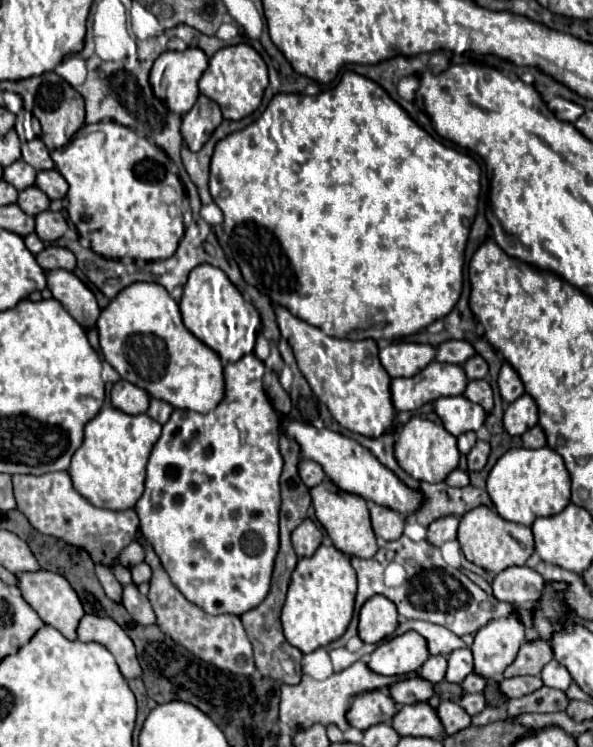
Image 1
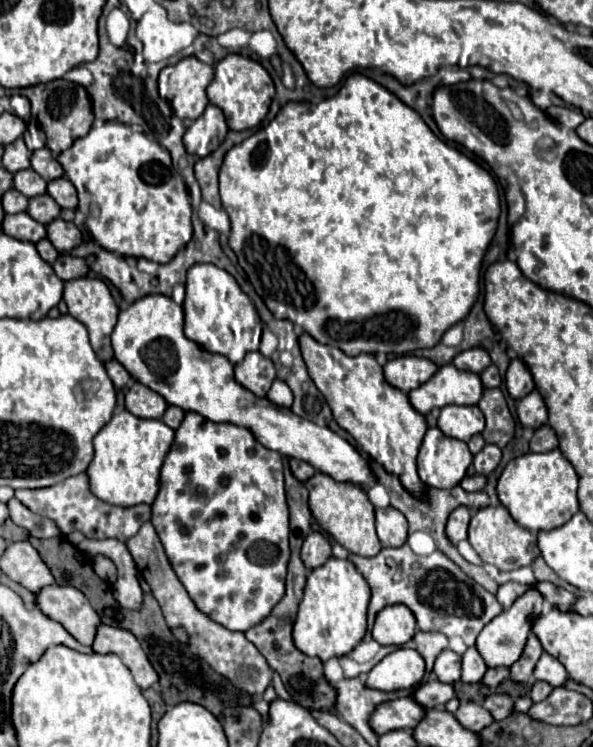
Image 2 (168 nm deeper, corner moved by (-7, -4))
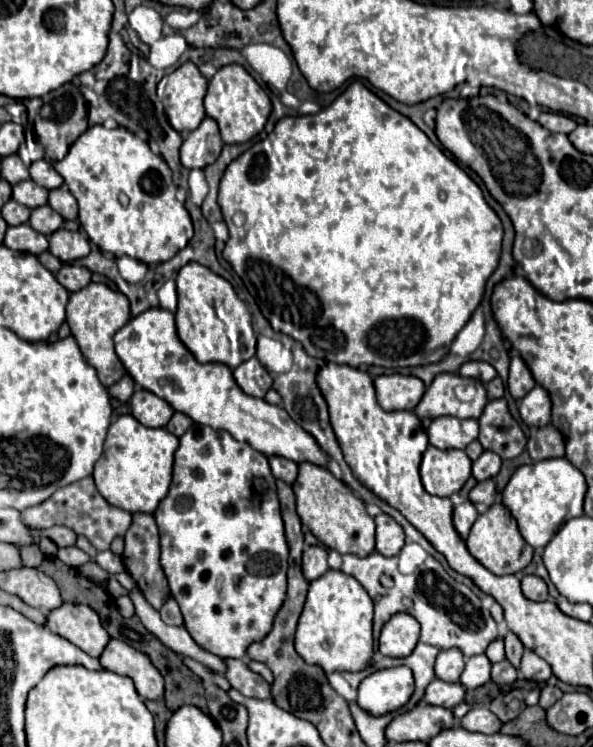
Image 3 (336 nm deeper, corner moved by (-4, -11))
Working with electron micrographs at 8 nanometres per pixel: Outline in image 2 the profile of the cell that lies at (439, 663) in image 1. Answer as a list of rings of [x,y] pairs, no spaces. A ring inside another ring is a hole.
[[[443,649],[439,653],[439,657],[435,659],[435,667],[433,673],[437,675],[439,681],[443,683],[455,683],[461,677],[461,655],[457,655],[451,649]]]

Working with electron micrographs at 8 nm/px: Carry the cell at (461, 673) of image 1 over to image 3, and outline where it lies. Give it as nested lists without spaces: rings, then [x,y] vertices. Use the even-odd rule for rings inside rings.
[[[480,654],[480,656],[472,656],[466,660],[466,668],[460,676],[460,682],[468,688],[468,690],[474,690],[474,688],[480,688],[482,684],[490,682],[490,668],[492,668],[492,662],[488,660],[486,654]]]

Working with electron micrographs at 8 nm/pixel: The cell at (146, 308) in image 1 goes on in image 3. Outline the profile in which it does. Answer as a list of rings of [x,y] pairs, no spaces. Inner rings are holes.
[[[150,308],[134,316],[114,336],[116,354],[128,374],[144,390],[154,392],[166,400],[176,412],[190,416],[194,422],[214,430],[226,430],[236,440],[248,442],[264,456],[282,456],[294,462],[312,462],[326,466],[326,454],[316,440],[304,432],[282,406],[268,404],[266,400],[248,396],[232,378],[226,364],[200,364],[176,334],[174,314],[162,308]]]

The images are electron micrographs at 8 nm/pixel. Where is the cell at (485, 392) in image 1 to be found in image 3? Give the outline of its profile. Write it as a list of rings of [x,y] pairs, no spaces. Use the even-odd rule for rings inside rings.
[[[504,398],[490,400],[480,416],[480,444],[496,452],[502,460],[516,458],[526,448],[526,436],[520,424],[510,416]]]

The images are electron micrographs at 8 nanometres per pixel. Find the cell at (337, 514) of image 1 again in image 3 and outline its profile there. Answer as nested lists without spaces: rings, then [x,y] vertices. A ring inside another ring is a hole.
[[[310,462],[298,464],[298,478],[294,480],[292,490],[296,494],[296,508],[302,524],[306,524],[324,546],[340,554],[356,556],[368,556],[374,550],[374,518],[366,512],[364,502],[326,468]]]

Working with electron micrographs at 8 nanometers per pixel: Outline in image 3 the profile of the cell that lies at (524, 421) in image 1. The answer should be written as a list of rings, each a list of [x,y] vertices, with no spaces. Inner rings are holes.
[[[536,384],[522,400],[520,400],[520,418],[530,428],[542,428],[550,424],[550,396],[548,392]]]

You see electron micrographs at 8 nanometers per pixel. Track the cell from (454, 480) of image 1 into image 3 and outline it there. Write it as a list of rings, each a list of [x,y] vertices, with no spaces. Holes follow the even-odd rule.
[[[484,480],[484,482],[478,482],[474,488],[472,488],[472,492],[470,492],[470,496],[468,496],[474,504],[476,502],[484,502],[484,504],[492,504],[494,500],[496,500],[496,482],[494,480]]]

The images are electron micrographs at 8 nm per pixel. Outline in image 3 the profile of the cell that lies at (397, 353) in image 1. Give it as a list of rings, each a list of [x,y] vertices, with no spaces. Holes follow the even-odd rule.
[[[390,374],[390,376],[378,376],[374,378],[376,398],[378,404],[386,412],[394,410],[412,410],[422,400],[424,394],[424,382],[416,376],[402,376],[402,374]]]

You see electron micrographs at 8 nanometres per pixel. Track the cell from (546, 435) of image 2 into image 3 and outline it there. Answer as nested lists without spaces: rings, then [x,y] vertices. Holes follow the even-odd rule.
[[[548,424],[528,438],[528,452],[534,462],[564,458],[564,436],[552,424]]]

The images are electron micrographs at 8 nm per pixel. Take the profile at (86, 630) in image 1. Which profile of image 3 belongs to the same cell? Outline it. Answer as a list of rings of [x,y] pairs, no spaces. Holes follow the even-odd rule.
[[[110,640],[100,656],[100,664],[110,672],[132,678],[138,694],[144,700],[158,700],[164,696],[164,678],[148,660],[148,656],[136,652],[132,646],[120,640]]]

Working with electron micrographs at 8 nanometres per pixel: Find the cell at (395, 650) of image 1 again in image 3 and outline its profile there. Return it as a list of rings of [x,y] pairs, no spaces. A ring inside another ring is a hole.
[[[406,666],[378,670],[358,686],[358,706],[372,716],[402,708],[414,692],[414,678]]]

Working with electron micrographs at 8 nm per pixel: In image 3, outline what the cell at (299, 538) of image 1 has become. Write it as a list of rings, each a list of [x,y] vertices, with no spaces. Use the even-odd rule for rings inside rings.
[[[308,546],[304,550],[304,560],[302,560],[302,572],[308,582],[320,578],[328,570],[328,552],[322,546]]]

